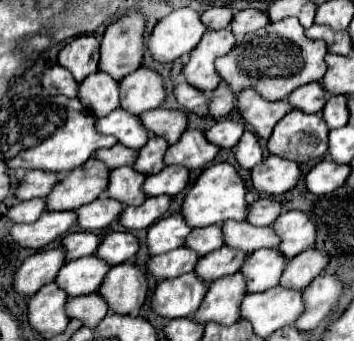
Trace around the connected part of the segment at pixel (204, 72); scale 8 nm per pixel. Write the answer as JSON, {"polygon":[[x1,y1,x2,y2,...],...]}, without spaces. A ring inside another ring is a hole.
{"polygon":[[229,29,205,31,203,39,191,51,189,61,183,67,183,75,185,75,187,83,203,93,213,91,221,81,217,77,213,61,217,57,229,53,229,49,233,49,233,45,235,45,235,37,233,37,233,33,229,33]]}

